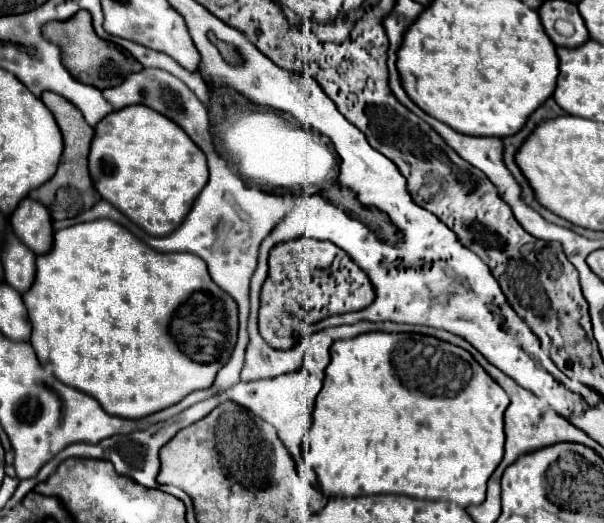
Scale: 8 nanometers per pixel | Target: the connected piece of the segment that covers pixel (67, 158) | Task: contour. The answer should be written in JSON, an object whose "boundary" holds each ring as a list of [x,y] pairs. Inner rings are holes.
{"boundary":[[[42,92],[42,102],[50,108],[50,112],[54,114],[60,130],[62,130],[62,136],[64,136],[64,152],[62,152],[62,160],[60,160],[60,166],[56,170],[56,174],[44,184],[40,186],[38,190],[32,190],[32,194],[28,194],[32,200],[38,200],[42,202],[46,208],[50,208],[56,200],[56,192],[60,188],[66,188],[66,186],[72,186],[76,188],[78,192],[92,192],[92,180],[90,180],[90,174],[88,174],[88,150],[90,150],[90,142],[94,138],[94,128],[90,128],[86,124],[86,120],[82,118],[80,110],[76,106],[72,106],[72,102],[68,102],[66,98],[54,94],[54,92]]]}

